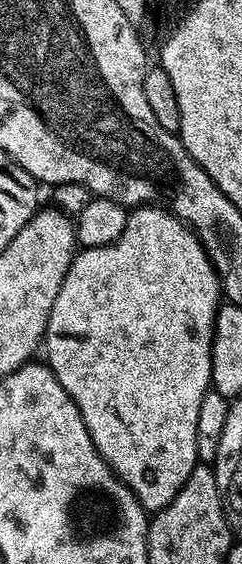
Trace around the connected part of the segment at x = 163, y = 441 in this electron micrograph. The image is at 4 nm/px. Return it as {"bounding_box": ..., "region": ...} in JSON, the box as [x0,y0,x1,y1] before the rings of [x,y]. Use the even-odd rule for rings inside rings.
{"bounding_box":[43,206,222,514],"region":[[[142,206],[129,212],[127,226],[123,226],[123,234],[119,234],[114,244],[87,248],[74,255],[67,278],[63,278],[63,286],[59,286],[59,298],[55,298],[55,306],[51,306],[51,318],[43,341],[44,359],[55,378],[59,378],[59,386],[63,386],[63,390],[71,394],[75,406],[79,406],[79,414],[83,414],[91,442],[95,442],[111,471],[129,487],[131,494],[135,494],[146,513],[155,514],[159,509],[166,508],[199,462],[195,450],[195,430],[199,422],[199,406],[203,406],[203,398],[210,392],[213,383],[213,327],[222,304],[221,280],[193,229],[174,216],[172,211],[160,206]]]}

